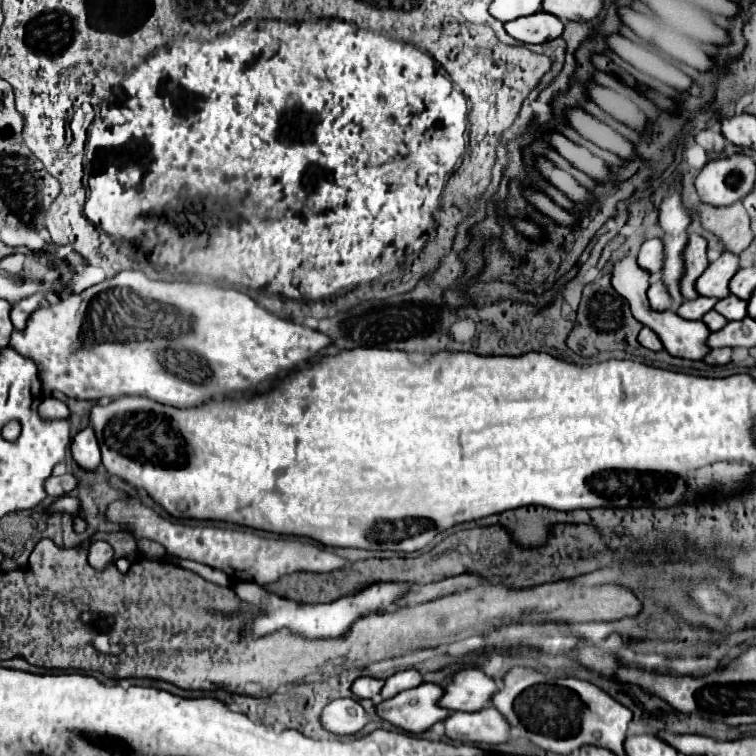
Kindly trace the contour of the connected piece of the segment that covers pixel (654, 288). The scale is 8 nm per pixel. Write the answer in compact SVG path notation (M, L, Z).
M655 280L649 286L647 296L649 296L649 304L651 304L653 310L661 312L661 310L669 310L671 308L671 296L669 296L669 292L667 292L667 288L665 288L665 284L661 280Z

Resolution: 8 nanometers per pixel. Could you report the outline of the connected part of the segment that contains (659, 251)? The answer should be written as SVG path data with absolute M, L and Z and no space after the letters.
M653 238L653 240L643 242L643 246L639 250L639 256L637 256L637 262L647 272L657 274L663 266L663 244L661 244L661 240Z

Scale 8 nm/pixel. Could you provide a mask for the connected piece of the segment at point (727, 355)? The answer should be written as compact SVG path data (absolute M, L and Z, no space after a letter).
M717 348L717 350L711 350L711 354L705 358L705 362L711 366L727 364L727 362L731 362L731 356L733 356L733 348Z

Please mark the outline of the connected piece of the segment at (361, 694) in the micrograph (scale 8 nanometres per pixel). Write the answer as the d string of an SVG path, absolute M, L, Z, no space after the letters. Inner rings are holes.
M363 676L363 678L357 678L357 680L353 682L351 692L353 692L357 698L373 698L373 700L377 700L381 688L383 688L383 680Z

